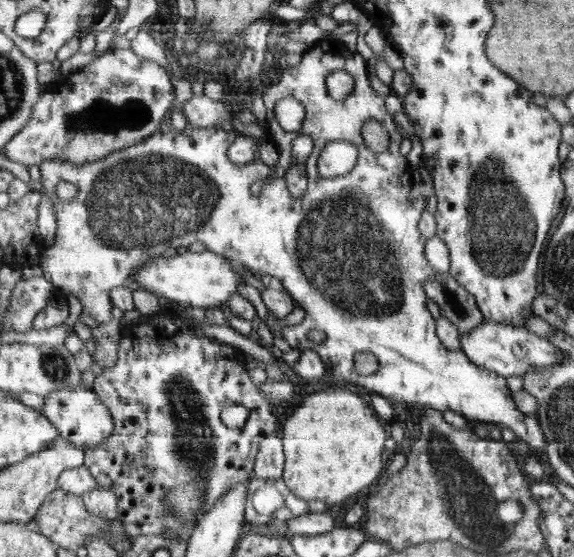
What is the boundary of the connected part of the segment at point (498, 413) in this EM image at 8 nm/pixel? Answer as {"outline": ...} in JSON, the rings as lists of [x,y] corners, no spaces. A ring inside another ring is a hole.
{"outline":[[[325,37],[325,39],[313,45],[312,49],[302,54],[302,60],[297,66],[284,67],[284,72],[281,74],[279,83],[268,86],[263,92],[262,99],[266,106],[265,121],[268,128],[268,137],[273,139],[275,148],[277,149],[278,157],[274,166],[267,166],[260,161],[258,157],[245,165],[233,163],[228,157],[227,150],[235,138],[237,138],[238,131],[223,131],[220,126],[199,128],[191,124],[187,124],[183,130],[177,131],[167,120],[161,123],[161,127],[159,127],[159,131],[157,131],[156,134],[145,139],[143,143],[133,145],[133,147],[127,147],[127,149],[113,151],[111,155],[97,159],[95,163],[76,165],[75,163],[69,163],[69,161],[61,161],[61,159],[47,159],[47,161],[40,166],[41,183],[45,187],[45,193],[50,195],[50,201],[53,203],[55,213],[57,213],[57,225],[59,225],[59,228],[57,228],[57,237],[55,237],[53,245],[46,247],[44,256],[41,257],[40,260],[47,281],[53,284],[55,289],[62,290],[65,293],[69,292],[76,296],[82,304],[83,311],[97,322],[100,324],[109,323],[114,315],[114,303],[112,300],[113,289],[128,285],[133,274],[135,274],[135,270],[137,270],[141,264],[149,262],[149,258],[160,258],[161,253],[165,253],[165,251],[169,251],[169,249],[179,249],[179,247],[183,246],[189,247],[191,243],[201,241],[207,250],[210,249],[213,253],[223,255],[232,261],[239,261],[246,269],[249,268],[253,273],[270,275],[280,280],[284,289],[296,302],[296,305],[306,312],[300,324],[287,327],[282,331],[283,338],[288,341],[292,348],[297,348],[301,351],[308,349],[317,351],[321,359],[323,359],[324,364],[329,369],[329,372],[336,375],[342,383],[362,390],[364,393],[374,392],[387,400],[400,400],[407,404],[419,404],[423,405],[423,407],[428,406],[441,413],[445,411],[455,411],[465,416],[469,420],[469,423],[477,420],[479,422],[493,423],[500,428],[509,428],[516,435],[516,439],[523,444],[524,451],[534,451],[534,453],[538,455],[547,455],[548,443],[547,440],[545,440],[544,432],[540,429],[539,419],[537,419],[535,415],[531,416],[521,412],[520,409],[516,407],[515,400],[512,397],[513,391],[509,387],[508,378],[479,367],[461,350],[449,349],[445,346],[440,335],[437,333],[438,321],[435,319],[435,316],[433,316],[433,312],[429,309],[425,283],[430,277],[433,277],[435,273],[438,273],[438,271],[428,260],[428,255],[426,254],[428,239],[419,229],[421,217],[423,217],[423,213],[427,210],[427,199],[422,196],[413,197],[414,171],[409,166],[405,156],[400,152],[401,144],[407,136],[401,131],[396,117],[393,118],[393,114],[389,113],[389,109],[387,109],[387,105],[385,105],[385,98],[377,95],[375,89],[371,87],[367,75],[367,63],[365,59],[363,59],[359,53],[349,51],[349,47],[345,47],[345,43],[339,42],[338,39]],[[335,71],[347,71],[349,75],[355,77],[355,88],[353,88],[353,92],[349,94],[349,97],[344,100],[336,100],[334,97],[331,97],[327,87],[327,77]],[[285,96],[298,99],[306,107],[306,119],[299,131],[285,131],[285,129],[281,127],[281,123],[277,121],[275,106],[277,106],[277,100],[285,98]],[[369,120],[377,120],[389,130],[389,134],[391,134],[391,149],[389,149],[387,153],[376,155],[375,153],[371,153],[369,147],[367,147],[365,137],[363,137],[363,126],[365,126],[365,123]],[[299,136],[311,136],[311,138],[315,140],[315,149],[313,149],[313,153],[311,153],[309,159],[307,159],[307,178],[309,178],[307,191],[302,199],[294,199],[287,185],[287,170],[293,166],[293,140],[299,138]],[[335,140],[345,140],[353,143],[353,145],[359,148],[360,154],[351,173],[348,173],[346,177],[331,180],[324,178],[319,173],[318,161],[323,148],[325,148],[329,142]],[[61,181],[73,182],[73,184],[77,185],[77,188],[79,188],[79,195],[77,195],[73,202],[63,202],[59,200],[59,195],[55,193],[55,190],[57,190],[57,184]],[[259,181],[263,181],[263,190],[261,190],[261,194],[253,194],[253,192],[251,192],[251,185],[253,185],[253,183],[259,183]],[[311,330],[321,330],[325,332],[327,339],[319,344],[311,341],[311,339],[309,339],[309,332],[311,332]],[[357,353],[372,353],[376,357],[379,364],[374,374],[369,374],[368,376],[361,375],[361,373],[355,369],[355,357],[357,357]]]}

